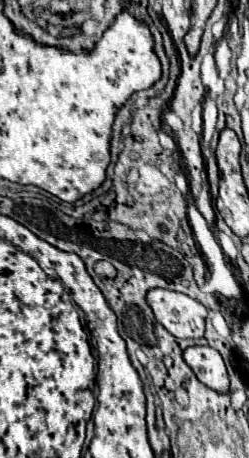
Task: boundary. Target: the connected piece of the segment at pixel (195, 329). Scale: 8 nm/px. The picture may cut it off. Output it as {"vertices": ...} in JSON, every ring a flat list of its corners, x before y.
{"vertices":[[153,288,147,292,157,322,175,338,201,338,205,332,207,310,201,302,173,290]]}

